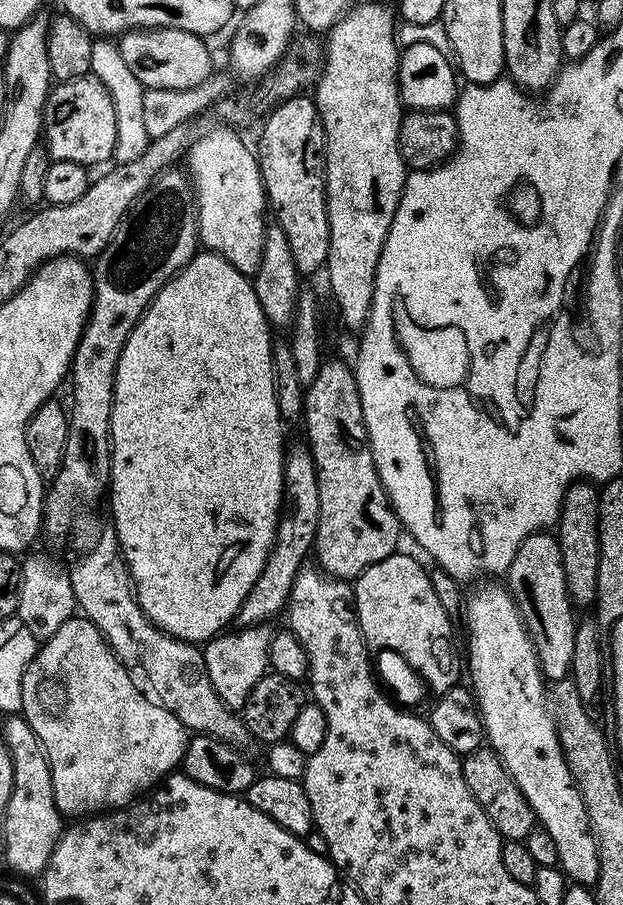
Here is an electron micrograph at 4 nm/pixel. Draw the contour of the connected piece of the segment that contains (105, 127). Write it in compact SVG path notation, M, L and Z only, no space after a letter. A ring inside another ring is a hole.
M85 74L72 85L72 109L64 116L60 137L56 140L55 159L70 160L85 166L111 161L115 154L115 103L107 86L93 74Z

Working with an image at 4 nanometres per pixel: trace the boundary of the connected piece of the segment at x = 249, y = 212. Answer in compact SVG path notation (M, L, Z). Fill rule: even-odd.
M217 126L206 138L201 138L189 149L186 157L187 175L192 182L192 191L196 194L196 222L198 240L205 249L211 250L229 260L239 272L255 274L260 265L260 255L264 249L264 229L266 219L266 193L263 178L260 175L260 162L255 151L252 152L240 141L239 131L231 127Z

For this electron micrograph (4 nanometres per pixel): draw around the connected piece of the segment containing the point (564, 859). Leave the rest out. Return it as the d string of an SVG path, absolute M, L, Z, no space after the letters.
M484 582L481 588L467 593L462 604L462 617L468 627L468 664L466 660L466 676L469 676L470 687L476 698L476 706L480 717L484 720L484 735L493 753L499 756L506 770L514 778L516 785L522 790L526 802L534 810L539 827L554 838L557 847L557 865L572 884L585 886L595 885L600 877L600 847L596 844L596 835L588 825L588 811L580 788L576 784L567 758L564 757L560 745L557 717L550 707L550 692L546 685L546 677L540 671L540 657L536 655L536 647L524 628L520 612L503 583Z

